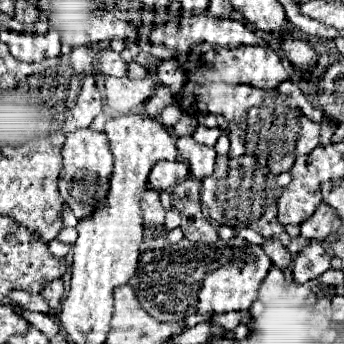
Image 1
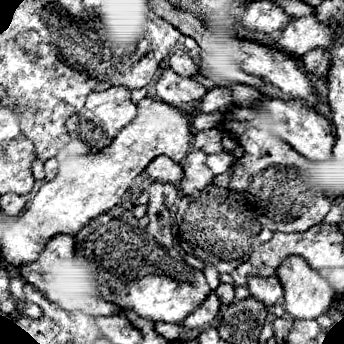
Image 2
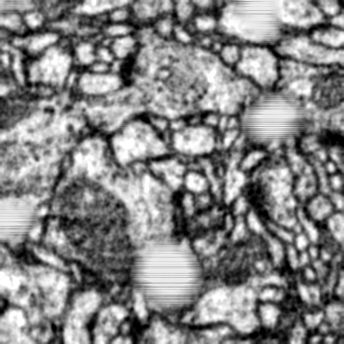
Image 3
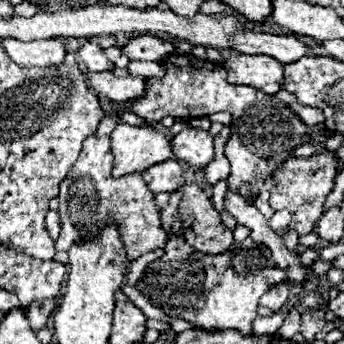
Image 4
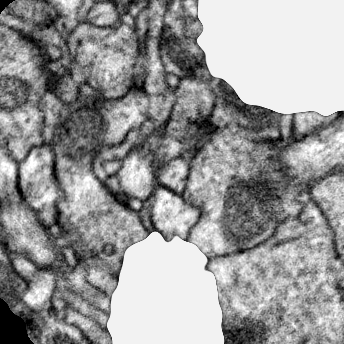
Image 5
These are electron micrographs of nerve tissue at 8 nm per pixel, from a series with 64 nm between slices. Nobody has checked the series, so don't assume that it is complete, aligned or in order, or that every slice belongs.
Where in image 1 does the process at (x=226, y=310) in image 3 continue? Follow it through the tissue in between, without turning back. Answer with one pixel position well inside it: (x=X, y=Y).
(x=171, y=282)

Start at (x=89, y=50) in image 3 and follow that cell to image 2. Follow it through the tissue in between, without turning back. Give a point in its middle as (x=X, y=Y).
(x=181, y=63)

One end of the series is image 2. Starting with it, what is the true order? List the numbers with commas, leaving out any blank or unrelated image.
2, 1, 4, 5, 3

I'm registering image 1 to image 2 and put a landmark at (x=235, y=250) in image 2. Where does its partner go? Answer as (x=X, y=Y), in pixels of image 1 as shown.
(x=269, y=204)

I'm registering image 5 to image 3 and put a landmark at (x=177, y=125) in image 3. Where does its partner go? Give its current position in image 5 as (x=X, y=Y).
(x=136, y=204)

